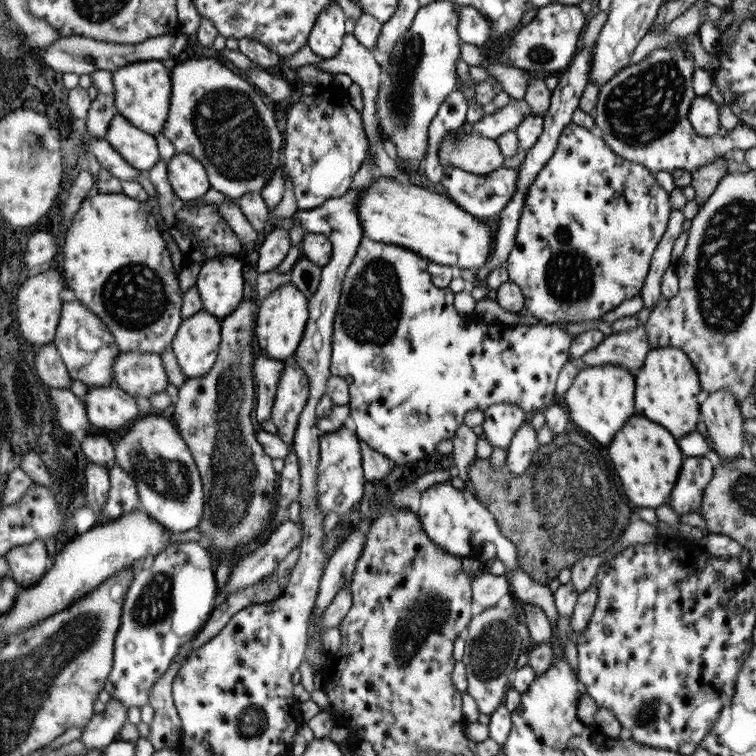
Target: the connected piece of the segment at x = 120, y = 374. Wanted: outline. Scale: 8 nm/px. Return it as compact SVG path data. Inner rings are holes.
M117 351L110 371L114 384L131 396L148 399L168 384L160 355L155 353Z

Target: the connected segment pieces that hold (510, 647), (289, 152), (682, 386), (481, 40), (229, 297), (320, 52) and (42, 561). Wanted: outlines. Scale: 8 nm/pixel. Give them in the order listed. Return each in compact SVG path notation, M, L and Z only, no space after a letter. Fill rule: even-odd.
M512 598L508 608L493 606L476 616L471 616L467 627L463 630L464 649L460 662L465 669L466 692L473 698L481 714L490 715L502 704L504 694L511 688L513 666L522 648L521 639L517 634L517 626L525 622L522 616L519 602Z
M330 85L314 88L309 95L301 95L287 113L283 136L283 169L293 187L296 208L311 210L328 198L345 194L352 183L353 175L368 156L368 141L363 131L360 114L349 104L345 89Z
M673 347L651 349L634 376L635 414L657 422L673 438L678 439L695 429L700 415L695 395L700 390L699 379L682 350Z
M461 7L455 31L457 31L460 43L481 47L491 36L491 23L477 10L471 7Z
M219 256L201 264L194 287L203 311L220 320L237 308L243 292L241 269L236 256Z
M335 2L321 10L307 38L306 46L310 52L322 60L337 56L338 50L348 40L344 34L345 20L341 8Z
M33 540L23 546L11 548L5 555L8 574L21 588L28 587L47 570L52 558L47 554L44 542Z

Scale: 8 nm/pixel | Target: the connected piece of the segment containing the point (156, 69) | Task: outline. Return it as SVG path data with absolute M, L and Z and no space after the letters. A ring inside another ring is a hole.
M155 60L129 62L119 70L111 72L116 111L132 126L153 138L163 132L171 90L169 74L169 70L160 61Z

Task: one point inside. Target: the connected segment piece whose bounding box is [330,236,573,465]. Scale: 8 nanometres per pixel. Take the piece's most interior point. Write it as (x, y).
(414, 367)

